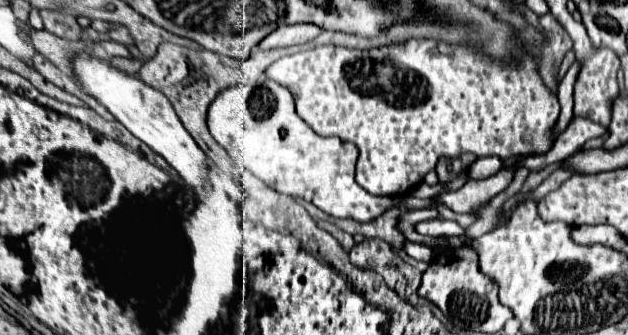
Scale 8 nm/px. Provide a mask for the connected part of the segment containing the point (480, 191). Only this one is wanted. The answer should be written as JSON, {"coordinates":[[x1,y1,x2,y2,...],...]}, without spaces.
{"coordinates":[[519,158,507,160,503,164,505,168,499,174,495,174,495,176,491,176,487,180,469,178,467,184,457,192,445,192,445,194,439,194,435,198,427,198,427,200,419,200,415,196,411,196,411,198,405,196,405,202,401,206,407,208,407,210,421,210,421,208,437,208,437,206,443,204,453,212,471,212,471,210,479,208,483,202,491,200,495,194,503,192,509,186,509,182,513,178,513,168,511,166,517,160]]}

